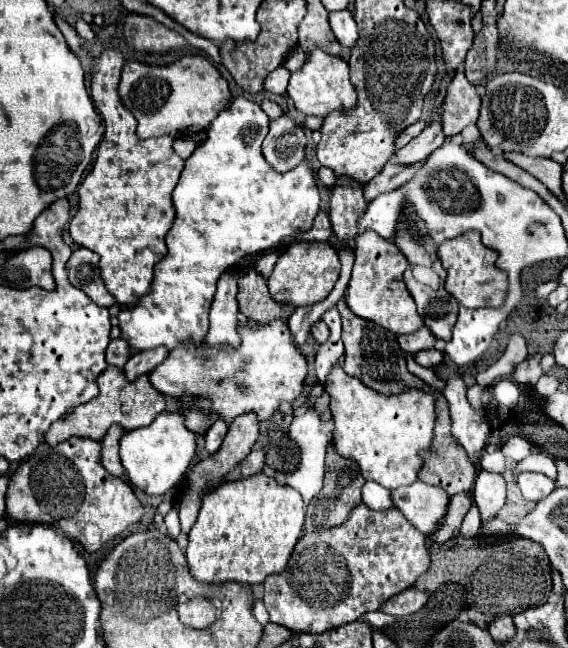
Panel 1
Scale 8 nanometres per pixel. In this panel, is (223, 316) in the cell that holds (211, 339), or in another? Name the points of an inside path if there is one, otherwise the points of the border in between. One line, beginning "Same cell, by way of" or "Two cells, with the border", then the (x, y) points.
Same cell, by way of (216, 328)

